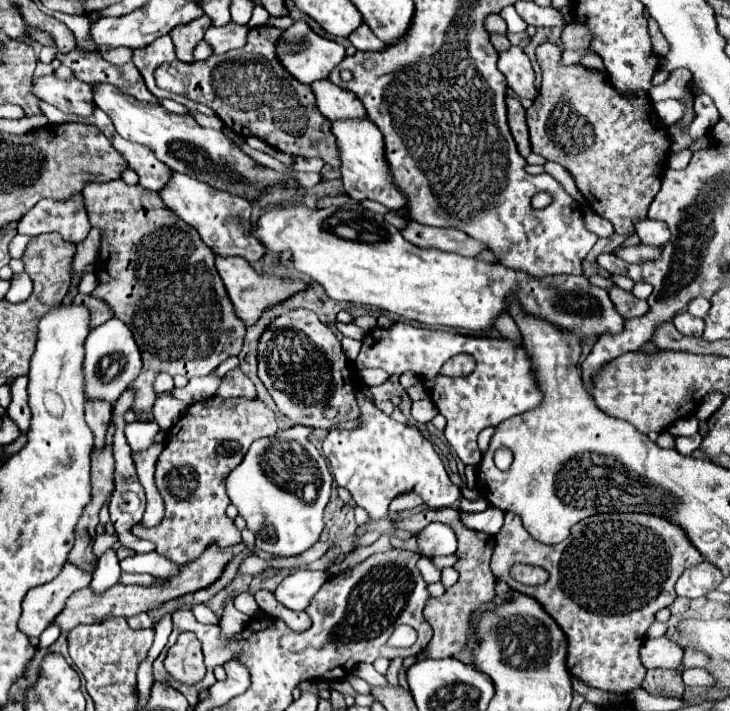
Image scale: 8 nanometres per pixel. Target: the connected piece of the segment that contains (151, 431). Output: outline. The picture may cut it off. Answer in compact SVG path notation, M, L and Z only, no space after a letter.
M133 421L125 425L125 437L133 452L143 451L153 443L153 437L157 435L159 427L155 423L139 423Z

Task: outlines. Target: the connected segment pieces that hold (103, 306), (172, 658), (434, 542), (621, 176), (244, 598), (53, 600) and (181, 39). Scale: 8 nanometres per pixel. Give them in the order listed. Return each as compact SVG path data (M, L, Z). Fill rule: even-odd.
M79 293L79 295L75 297L75 303L83 305L83 307L87 307L87 309L91 311L91 327L93 327L93 329L113 317L111 307L109 307L107 303L103 303L101 299L95 299L93 295L83 295L83 293Z
M181 635L165 659L167 671L181 683L193 685L205 677L201 643L195 635Z
M443 523L427 525L419 535L419 553L425 557L451 555L457 549L457 537L451 527Z
M543 43L536 49L543 83L541 97L535 99L535 103L525 111L531 149L547 161L563 165L575 179L577 189L589 201L593 211L609 219L615 227L615 233L629 235L633 231L633 221L639 219L639 215L647 215L653 197L661 189L661 173L667 167L669 155L669 137L665 135L665 125L659 121L645 91L619 93L611 85L607 73L589 71L581 65L563 65L561 55L560 48L553 43Z
M241 593L241 595L237 595L235 607L237 607L241 613L249 615L249 617L253 617L253 615L259 613L259 605L255 603L255 599L253 599L251 593Z
M65 565L63 571L43 587L35 587L23 599L23 613L19 619L19 631L27 637L39 637L53 619L63 611L65 601L71 593L87 587L91 583L89 575L75 569L75 565Z
M207 15L195 19L193 23L187 23L183 27L175 27L175 31L171 31L171 39L175 43L175 55L179 61L183 63L193 63L193 49L197 47L197 43L203 39L205 31L211 27L211 21L207 19Z

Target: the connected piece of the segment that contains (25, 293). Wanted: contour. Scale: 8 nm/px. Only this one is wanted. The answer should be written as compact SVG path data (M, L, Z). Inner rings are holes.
M15 273L11 279L13 281L11 281L11 287L9 287L5 299L9 303L21 303L21 301L25 301L31 295L31 291L33 291L33 283L31 283L29 275L27 273Z

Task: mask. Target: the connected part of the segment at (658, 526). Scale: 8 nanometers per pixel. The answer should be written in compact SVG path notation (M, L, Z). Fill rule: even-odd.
M509 511L505 513L505 523L495 539L497 543L491 559L493 575L505 581L513 591L519 591L523 595L537 599L543 605L543 609L555 619L555 623L561 627L567 639L569 675L573 675L575 679L583 681L589 687L597 687L603 691L617 691L617 693L629 693L641 687L641 681L647 673L647 669L639 659L641 639L645 639L647 629L655 621L655 613L661 607L669 607L677 597L673 585L679 579L679 575L685 569L705 561L679 525L675 525L665 517L649 515L649 513L593 515L583 519L581 523L575 523L571 527L571 535L565 541L557 545L543 545L523 529L521 517ZM515 563L531 563L531 565L543 567L545 571L549 571L549 581L535 587L517 583L509 575L509 569Z

